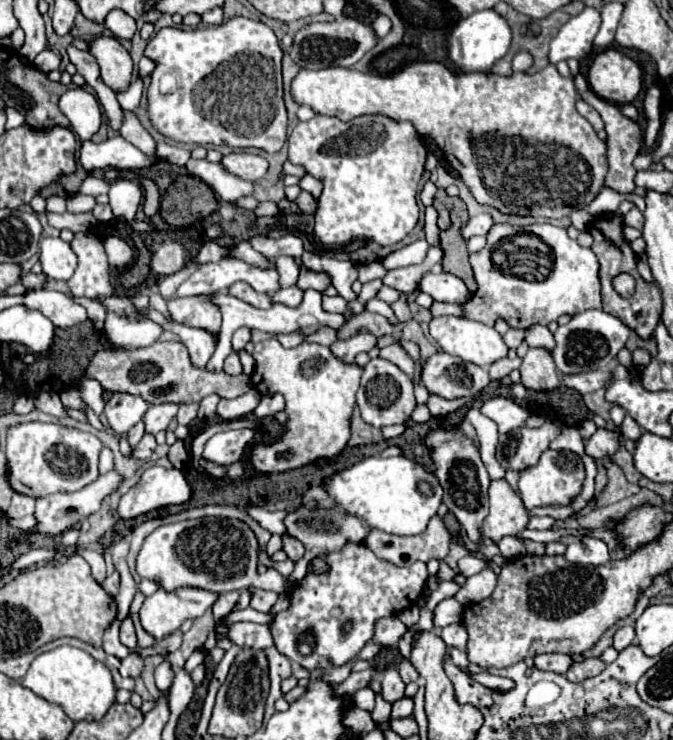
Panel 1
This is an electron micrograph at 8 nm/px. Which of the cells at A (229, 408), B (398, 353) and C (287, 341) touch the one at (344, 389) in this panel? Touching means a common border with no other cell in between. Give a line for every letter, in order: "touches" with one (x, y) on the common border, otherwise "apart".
A: touches (256, 392)
B: apart
C: touches (288, 347)

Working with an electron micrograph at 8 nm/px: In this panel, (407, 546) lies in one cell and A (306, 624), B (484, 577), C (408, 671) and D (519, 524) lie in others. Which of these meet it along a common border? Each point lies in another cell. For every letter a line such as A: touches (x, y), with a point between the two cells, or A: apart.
A: touches (390, 561)
B: apart
C: apart
D: apart

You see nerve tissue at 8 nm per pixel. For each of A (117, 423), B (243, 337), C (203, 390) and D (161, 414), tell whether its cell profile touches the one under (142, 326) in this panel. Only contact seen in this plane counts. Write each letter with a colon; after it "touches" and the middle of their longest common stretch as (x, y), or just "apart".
A: apart
B: apart
C: touches (135, 349)
D: apart

